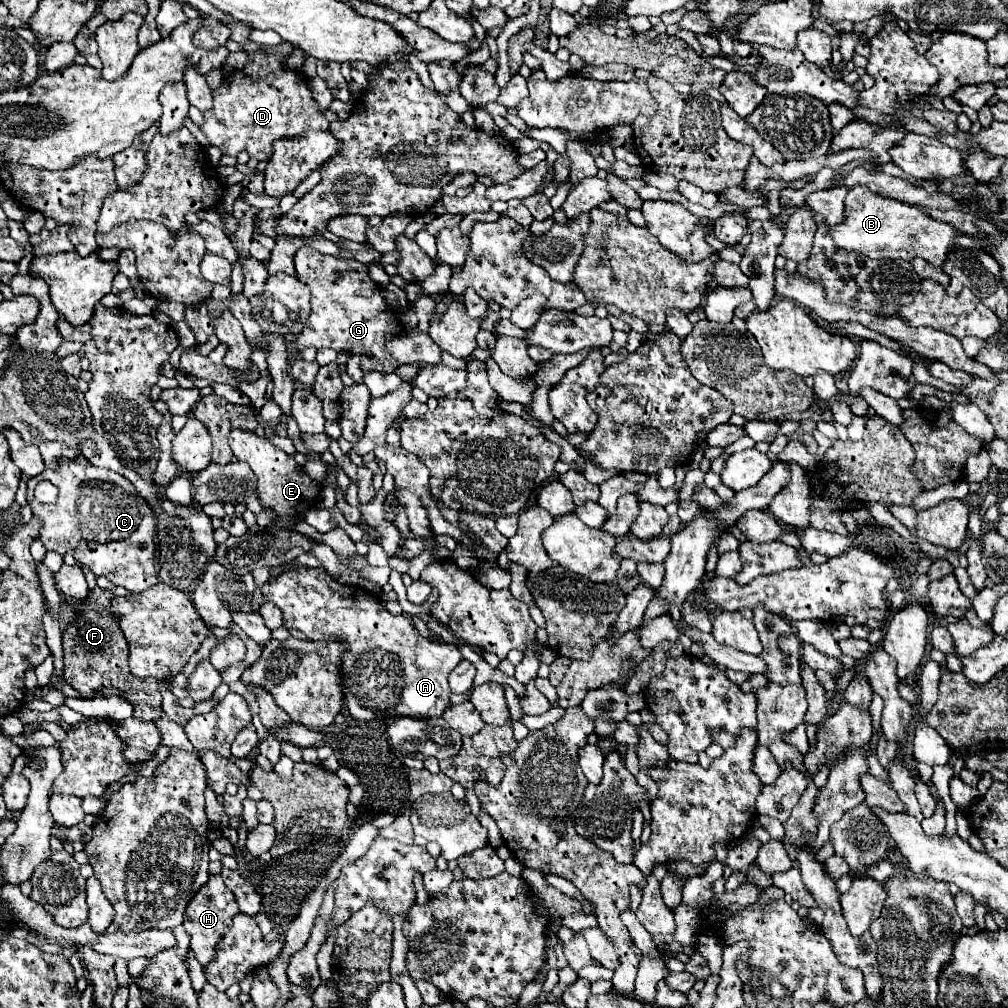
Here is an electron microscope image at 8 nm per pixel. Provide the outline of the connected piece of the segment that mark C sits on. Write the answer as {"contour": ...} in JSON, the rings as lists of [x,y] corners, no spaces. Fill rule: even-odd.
{"contour":[[[85,457],[77,459],[59,459],[57,469],[45,469],[41,475],[27,481],[27,503],[33,509],[33,517],[41,519],[41,535],[39,539],[49,551],[57,551],[61,555],[69,553],[77,559],[77,563],[89,567],[95,575],[107,577],[113,585],[121,585],[131,593],[141,593],[153,585],[157,585],[157,571],[155,571],[155,515],[147,501],[135,491],[131,481],[123,479],[123,475],[93,467]],[[39,481],[51,481],[59,489],[57,503],[45,505],[33,497],[33,489]]]}

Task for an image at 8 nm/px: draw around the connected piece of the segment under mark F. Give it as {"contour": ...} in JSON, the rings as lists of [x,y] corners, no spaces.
{"contour":[[[95,585],[89,595],[81,599],[81,603],[75,603],[79,613],[63,631],[63,677],[81,697],[97,697],[103,689],[115,687],[121,691],[121,699],[133,705],[133,717],[143,721],[157,721],[163,715],[163,693],[159,689],[161,681],[153,677],[137,679],[131,675],[127,663],[129,647],[125,643],[125,635],[121,635],[121,627],[117,627],[117,621],[113,621],[109,611],[109,597],[113,597],[113,591]]]}

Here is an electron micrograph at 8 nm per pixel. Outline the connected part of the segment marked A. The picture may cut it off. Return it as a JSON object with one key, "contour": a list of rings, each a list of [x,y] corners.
{"contour":[[[297,565],[291,571],[271,577],[263,585],[263,595],[267,601],[273,601],[283,611],[283,625],[287,629],[299,629],[311,641],[321,639],[341,639],[347,643],[347,651],[341,661],[341,685],[345,695],[345,709],[357,721],[385,721],[387,725],[399,717],[429,719],[441,717],[449,707],[449,673],[461,661],[461,653],[449,643],[433,643],[425,639],[407,615],[391,615],[383,601],[357,585],[347,585],[331,577],[323,567],[303,567]]]}

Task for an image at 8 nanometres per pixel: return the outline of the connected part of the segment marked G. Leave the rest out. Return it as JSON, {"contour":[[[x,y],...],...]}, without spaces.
{"contour":[[[301,247],[301,251],[297,251],[295,255],[295,271],[297,271],[297,279],[311,287],[309,321],[313,323],[313,325],[303,327],[301,335],[297,337],[299,353],[303,353],[307,347],[315,347],[315,349],[331,347],[335,351],[347,351],[351,355],[357,353],[357,355],[369,355],[369,357],[383,359],[383,361],[393,361],[393,357],[387,353],[387,339],[389,335],[399,337],[403,333],[403,323],[395,307],[385,301],[381,287],[369,277],[369,269],[365,263],[359,263],[355,259],[339,259],[339,257],[323,255],[313,247]]]}

